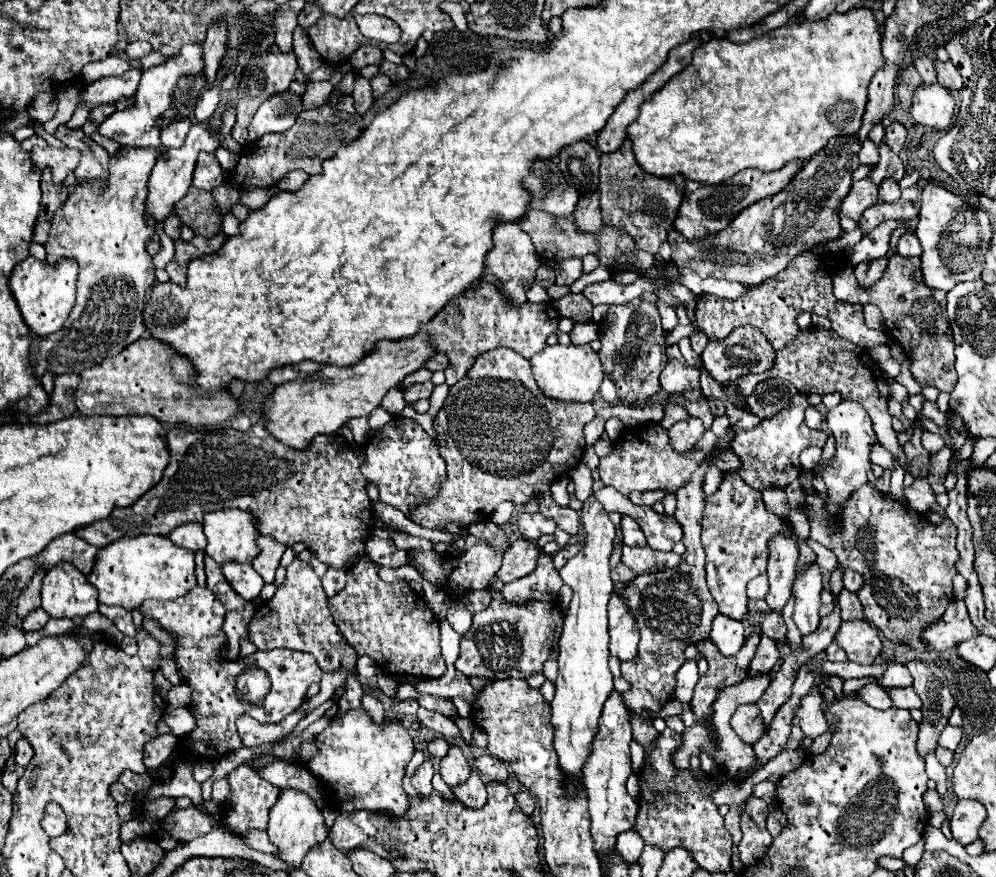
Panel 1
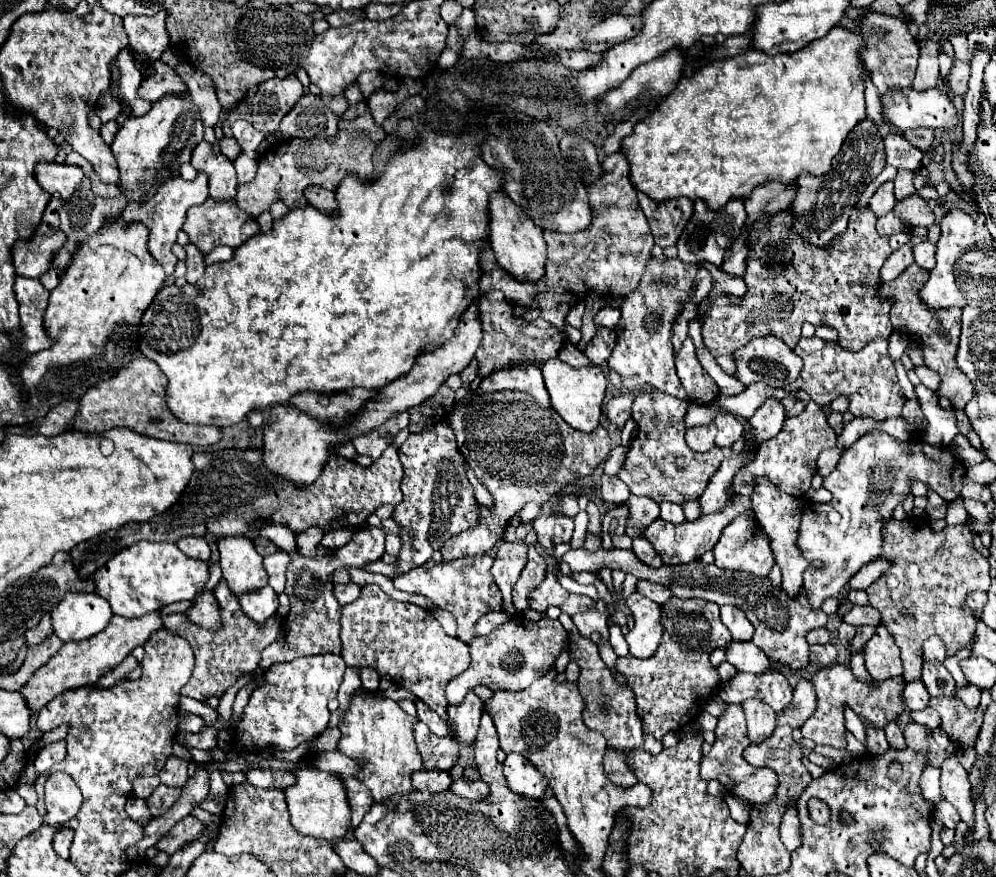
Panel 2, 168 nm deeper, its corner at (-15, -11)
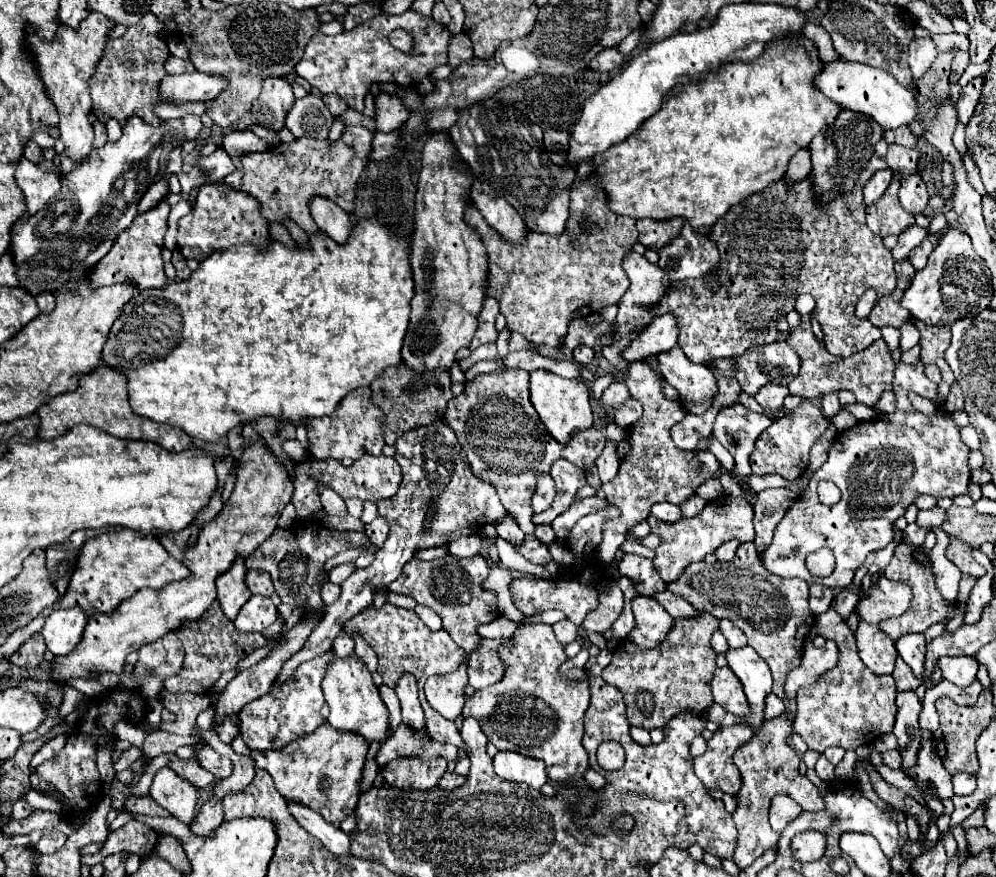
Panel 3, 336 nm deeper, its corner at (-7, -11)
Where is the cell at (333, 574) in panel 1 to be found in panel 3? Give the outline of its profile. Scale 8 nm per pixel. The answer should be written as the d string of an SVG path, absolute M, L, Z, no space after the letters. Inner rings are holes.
M325 581L323 587L321 587L321 599L323 599L323 603L325 603L325 605L335 603L335 599L339 597L339 591L341 591L339 585L335 585L335 583L331 583L331 581Z

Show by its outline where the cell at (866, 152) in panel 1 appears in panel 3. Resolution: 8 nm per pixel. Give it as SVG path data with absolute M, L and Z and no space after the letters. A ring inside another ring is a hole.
M907 125L897 127L895 131L885 131L885 141L887 143L899 143L905 147L917 147L917 135L911 133L911 129Z

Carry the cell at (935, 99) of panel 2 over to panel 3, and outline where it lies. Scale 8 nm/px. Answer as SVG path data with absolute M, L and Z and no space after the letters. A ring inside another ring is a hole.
M841 57L831 63L823 61L823 71L819 71L813 77L813 85L837 105L857 111L857 113L871 115L877 123L883 125L883 129L909 125L911 119L917 115L917 103L915 103L911 87L899 85L889 71L867 67L865 63L845 61Z

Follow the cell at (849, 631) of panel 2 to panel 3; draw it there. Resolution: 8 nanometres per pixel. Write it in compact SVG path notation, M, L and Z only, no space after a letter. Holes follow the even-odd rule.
M841 589L835 595L833 607L839 611L839 615L843 615L847 619L853 613L853 609L857 607L857 601L859 601L859 595L853 589Z

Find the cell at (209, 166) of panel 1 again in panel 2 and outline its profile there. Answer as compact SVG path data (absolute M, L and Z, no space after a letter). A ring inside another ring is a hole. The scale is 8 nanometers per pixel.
M207 141L199 143L191 155L191 165L209 175L209 195L215 201L233 201L235 199L235 169L233 163L225 157L221 159L211 151Z

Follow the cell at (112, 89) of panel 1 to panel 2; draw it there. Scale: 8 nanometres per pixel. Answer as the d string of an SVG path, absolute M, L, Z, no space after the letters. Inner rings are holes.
M155 63L155 69L159 69L153 77L149 79L143 79L143 83L139 85L139 97L141 99L147 99L147 101L159 101L163 95L167 93L175 93L175 95L181 95L181 93L187 93L187 87L185 83L175 77L175 71L163 63Z

